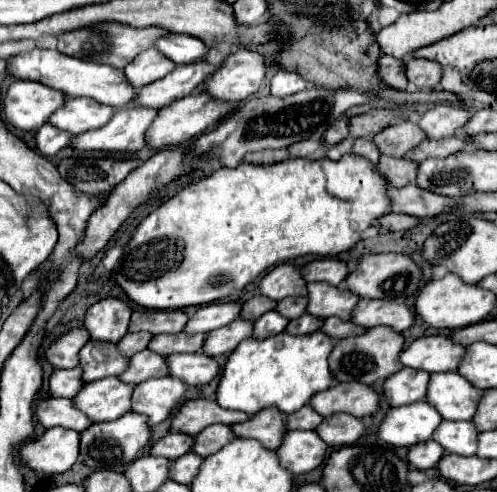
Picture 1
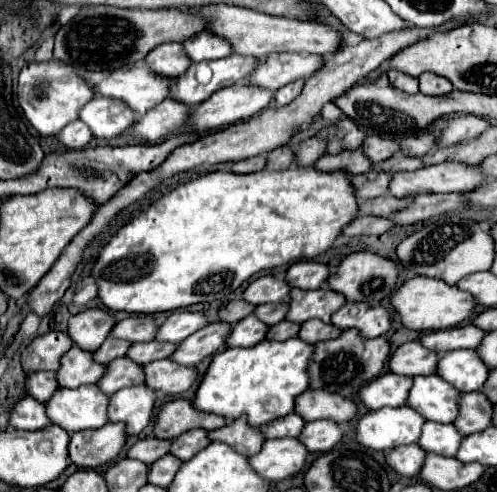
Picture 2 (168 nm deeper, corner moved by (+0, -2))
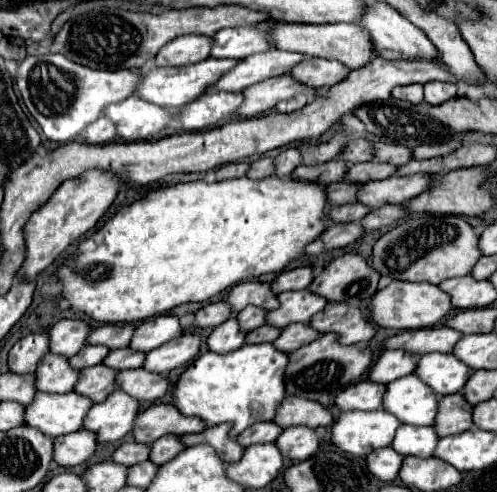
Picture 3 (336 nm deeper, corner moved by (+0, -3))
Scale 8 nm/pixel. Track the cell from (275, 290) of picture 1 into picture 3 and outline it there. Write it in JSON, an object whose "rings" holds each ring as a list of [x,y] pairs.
{"rings":[[[241,282],[233,286],[233,290],[227,296],[227,302],[231,304],[231,308],[235,308],[235,312],[241,312],[249,304],[267,310],[279,308],[277,294],[265,282]]]}

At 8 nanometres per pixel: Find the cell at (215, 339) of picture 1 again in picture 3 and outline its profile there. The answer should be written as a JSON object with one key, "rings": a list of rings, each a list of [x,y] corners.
{"rings":[[[185,332],[179,338],[171,340],[171,344],[163,344],[163,348],[149,352],[143,368],[151,372],[171,372],[173,368],[187,366],[199,356],[201,342],[203,342],[201,334]]]}

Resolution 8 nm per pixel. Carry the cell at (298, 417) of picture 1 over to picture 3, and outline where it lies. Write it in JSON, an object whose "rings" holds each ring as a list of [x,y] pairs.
{"rings":[[[259,422],[259,424],[253,424],[251,428],[247,428],[245,432],[241,432],[237,436],[237,440],[239,440],[239,444],[243,444],[247,448],[247,446],[259,444],[259,442],[275,442],[281,432],[283,432],[283,428],[279,424]]]}

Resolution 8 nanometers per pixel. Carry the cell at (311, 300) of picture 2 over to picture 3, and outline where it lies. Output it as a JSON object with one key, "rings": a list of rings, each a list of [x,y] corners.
{"rings":[[[301,290],[301,292],[283,292],[277,296],[281,306],[277,310],[269,312],[267,324],[285,328],[293,322],[305,322],[309,324],[311,318],[325,308],[327,300],[319,294],[313,294],[311,290]]]}

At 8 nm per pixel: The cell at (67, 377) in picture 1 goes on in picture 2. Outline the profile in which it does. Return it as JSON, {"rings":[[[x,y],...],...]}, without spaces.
{"rings":[[[51,371],[31,373],[25,379],[27,395],[37,399],[39,403],[45,403],[55,393],[55,389],[57,389],[57,381],[55,381],[55,373],[51,373]]]}

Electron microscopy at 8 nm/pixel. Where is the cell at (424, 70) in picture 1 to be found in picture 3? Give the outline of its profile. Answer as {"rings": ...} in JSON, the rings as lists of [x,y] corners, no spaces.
{"rings":[[[427,82],[425,84],[425,102],[443,104],[457,96],[457,84],[453,82]]]}

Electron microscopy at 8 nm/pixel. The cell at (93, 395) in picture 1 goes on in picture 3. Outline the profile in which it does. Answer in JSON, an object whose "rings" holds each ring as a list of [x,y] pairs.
{"rings":[[[37,392],[35,400],[25,408],[25,424],[39,428],[47,436],[63,436],[83,428],[83,420],[93,400],[77,392],[53,394]]]}

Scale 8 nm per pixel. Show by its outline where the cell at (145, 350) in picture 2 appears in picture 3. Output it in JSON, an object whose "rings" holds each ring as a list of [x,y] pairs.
{"rings":[[[133,348],[125,350],[111,350],[107,360],[103,364],[115,368],[115,370],[127,370],[127,368],[141,368],[145,362],[145,352],[137,352]]]}

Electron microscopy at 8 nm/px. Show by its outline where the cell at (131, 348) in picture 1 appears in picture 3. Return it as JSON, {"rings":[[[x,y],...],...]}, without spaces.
{"rings":[[[89,344],[89,346],[83,348],[83,352],[79,352],[79,354],[75,354],[75,356],[71,358],[71,364],[73,364],[73,368],[83,370],[83,368],[101,364],[107,354],[109,354],[109,348],[107,348],[107,346],[91,346],[91,344]]]}

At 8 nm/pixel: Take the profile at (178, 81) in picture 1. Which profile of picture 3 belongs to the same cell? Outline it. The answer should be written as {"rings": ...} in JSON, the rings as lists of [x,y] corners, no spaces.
{"rings":[[[267,50],[259,54],[251,54],[235,64],[229,72],[225,72],[217,82],[207,86],[207,90],[219,90],[219,92],[241,92],[243,88],[257,84],[259,80],[281,76],[291,68],[291,64],[297,64],[303,60],[303,54],[283,52],[283,50]]]}

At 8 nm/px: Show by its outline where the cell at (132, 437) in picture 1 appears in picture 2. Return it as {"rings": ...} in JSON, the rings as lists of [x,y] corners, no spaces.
{"rings":[[[105,423],[95,431],[79,431],[71,435],[69,459],[77,467],[99,467],[111,463],[125,445],[125,425]]]}

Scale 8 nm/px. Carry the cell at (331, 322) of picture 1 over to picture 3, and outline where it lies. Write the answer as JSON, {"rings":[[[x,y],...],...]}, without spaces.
{"rings":[[[291,324],[287,328],[283,328],[279,340],[275,342],[275,348],[283,350],[283,352],[295,352],[297,348],[317,340],[321,334],[311,328],[309,324]]]}

